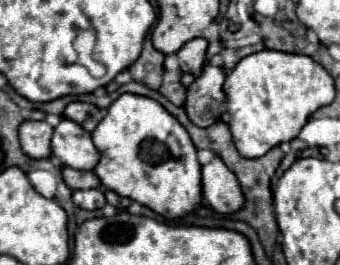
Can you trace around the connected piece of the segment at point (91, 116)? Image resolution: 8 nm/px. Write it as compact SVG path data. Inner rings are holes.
M81 101L69 103L63 115L67 119L75 121L77 125L81 125L85 131L93 131L97 127L97 123L103 119L103 111L99 107L89 105L89 103L81 103Z

